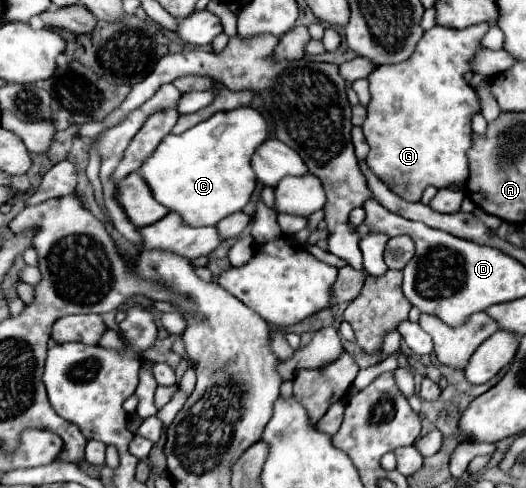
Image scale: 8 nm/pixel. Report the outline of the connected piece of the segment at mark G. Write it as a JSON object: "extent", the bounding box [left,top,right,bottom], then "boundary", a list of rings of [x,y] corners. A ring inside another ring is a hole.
{"extent":[363,22,489,202],"boundary":[[[487,22],[463,30],[433,26],[423,34],[423,38],[415,48],[415,54],[407,58],[407,62],[377,66],[367,76],[371,102],[367,106],[367,120],[363,122],[363,134],[367,138],[371,152],[367,154],[365,162],[369,170],[379,180],[383,180],[383,184],[391,192],[399,194],[407,202],[419,202],[427,186],[435,186],[435,188],[457,186],[463,192],[467,188],[467,174],[469,174],[467,150],[471,148],[471,138],[473,138],[471,120],[475,114],[481,114],[481,100],[477,92],[463,80],[463,74],[471,72],[469,62],[475,50],[481,48],[479,40],[487,30],[489,30]]]}

